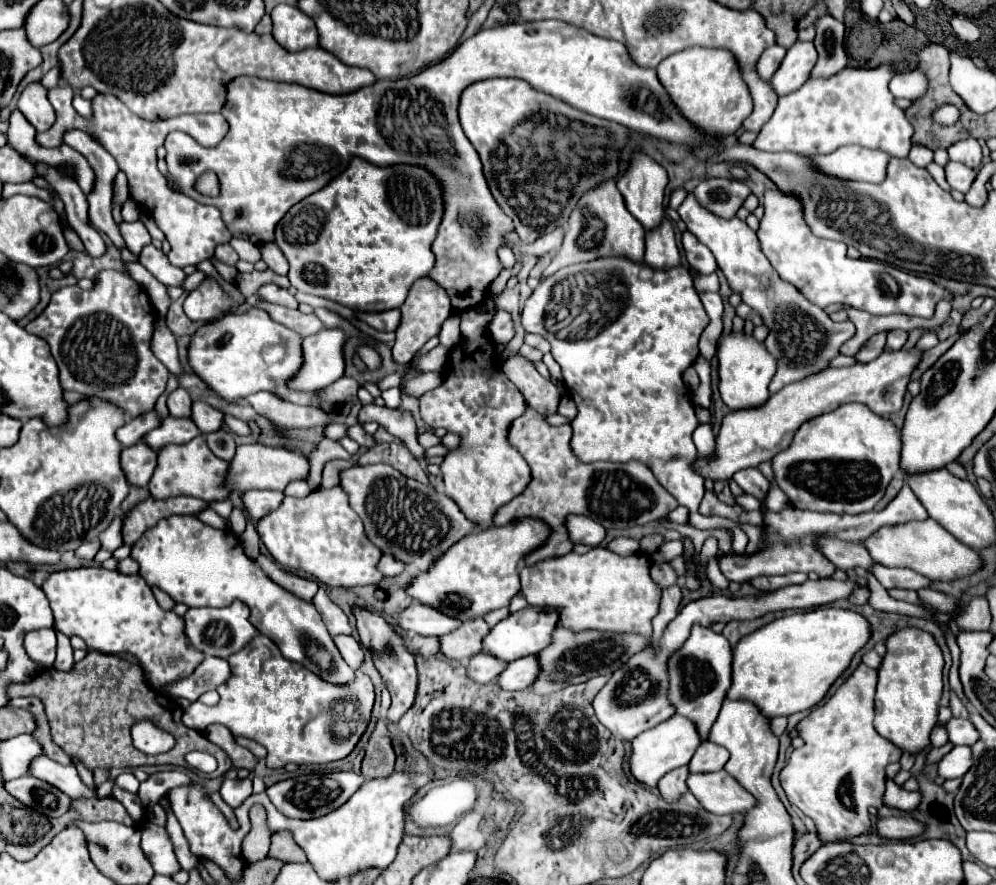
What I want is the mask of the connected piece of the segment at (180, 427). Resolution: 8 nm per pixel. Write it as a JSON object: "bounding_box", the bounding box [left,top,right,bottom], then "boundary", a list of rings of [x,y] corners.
{"bounding_box":[143,415,201,451],"boundary":[[[169,415],[169,417],[163,419],[161,427],[157,427],[155,431],[149,431],[143,441],[149,447],[153,447],[155,451],[159,451],[161,447],[165,447],[169,443],[177,443],[177,445],[187,443],[187,441],[195,439],[197,435],[201,435],[201,431],[193,423],[191,417],[189,419],[175,419],[175,417]]]}

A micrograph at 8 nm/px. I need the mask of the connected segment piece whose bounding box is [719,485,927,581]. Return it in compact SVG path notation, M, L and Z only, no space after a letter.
M903 485L899 495L883 511L867 511L863 515L835 515L829 511L817 513L817 511L801 511L795 507L787 507L779 513L769 511L765 515L765 535L769 541L767 547L755 555L747 555L747 553L725 555L719 561L719 565L729 581L749 581L759 575L785 575L785 573L793 573L793 571L803 571L803 573L815 571L815 573L819 573L819 577L831 577L835 567L831 563L827 563L827 559L813 545L815 535L823 533L823 535L851 541L851 543L861 543L879 527L907 523L909 519L923 521L923 519L927 519L927 511L907 485Z

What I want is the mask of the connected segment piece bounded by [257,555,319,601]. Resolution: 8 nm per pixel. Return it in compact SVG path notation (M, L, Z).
M259 555L257 563L259 563L259 567L261 567L275 583L279 583L281 587L285 587L287 591L295 593L297 597L301 597L301 599L305 599L305 601L311 601L313 595L315 595L317 589L319 589L319 585L317 585L315 581L303 579L303 577L297 577L297 575L293 575L293 573L283 571L283 569L281 569L271 557L267 557L267 555Z

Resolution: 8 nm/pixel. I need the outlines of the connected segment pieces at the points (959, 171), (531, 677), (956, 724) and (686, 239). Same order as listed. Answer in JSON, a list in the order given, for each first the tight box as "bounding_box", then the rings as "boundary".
[{"bounding_box":[945,161,975,193],"boundary":[[[949,161],[945,165],[945,175],[947,175],[947,183],[951,185],[951,189],[957,189],[961,193],[967,193],[967,189],[975,181],[975,171],[961,163],[953,163],[953,171],[951,171],[951,161]]]},{"bounding_box":[497,655,539,691],"boundary":[[[529,655],[517,661],[511,661],[507,665],[507,671],[499,675],[497,683],[507,691],[517,691],[517,689],[531,687],[531,683],[535,683],[537,677],[539,677],[539,657]]]},{"bounding_box":[947,719,979,745],"boundary":[[[949,719],[947,723],[947,731],[949,731],[949,741],[955,745],[973,745],[979,741],[979,733],[975,731],[975,725],[969,719]]]},{"bounding_box":[682,229,718,274],"boundary":[[[687,229],[682,231],[682,244],[685,257],[690,266],[702,274],[711,274],[718,269],[711,251]]]}]

